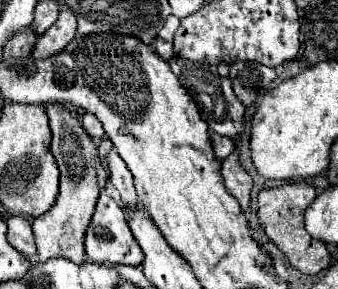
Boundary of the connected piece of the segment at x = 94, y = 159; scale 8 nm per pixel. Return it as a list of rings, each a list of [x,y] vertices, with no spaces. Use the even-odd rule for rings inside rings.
[[[46,103],[46,113],[54,135],[50,149],[60,167],[60,195],[48,213],[32,221],[32,229],[38,245],[38,259],[44,261],[52,257],[66,257],[72,259],[74,263],[82,263],[86,259],[84,233],[92,219],[98,195],[108,181],[108,171],[98,157],[98,147],[82,127],[78,115],[74,115],[60,103]]]

